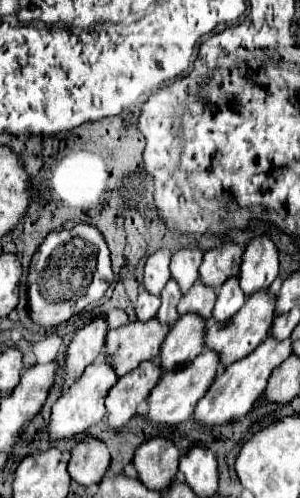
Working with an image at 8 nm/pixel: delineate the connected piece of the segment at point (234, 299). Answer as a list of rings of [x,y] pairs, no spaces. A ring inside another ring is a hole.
[[[238,275],[228,277],[228,281],[218,289],[218,299],[216,299],[212,317],[216,321],[228,321],[230,317],[234,317],[238,313],[238,309],[244,305],[244,301],[246,301],[246,297],[244,297],[244,291],[240,289]]]

